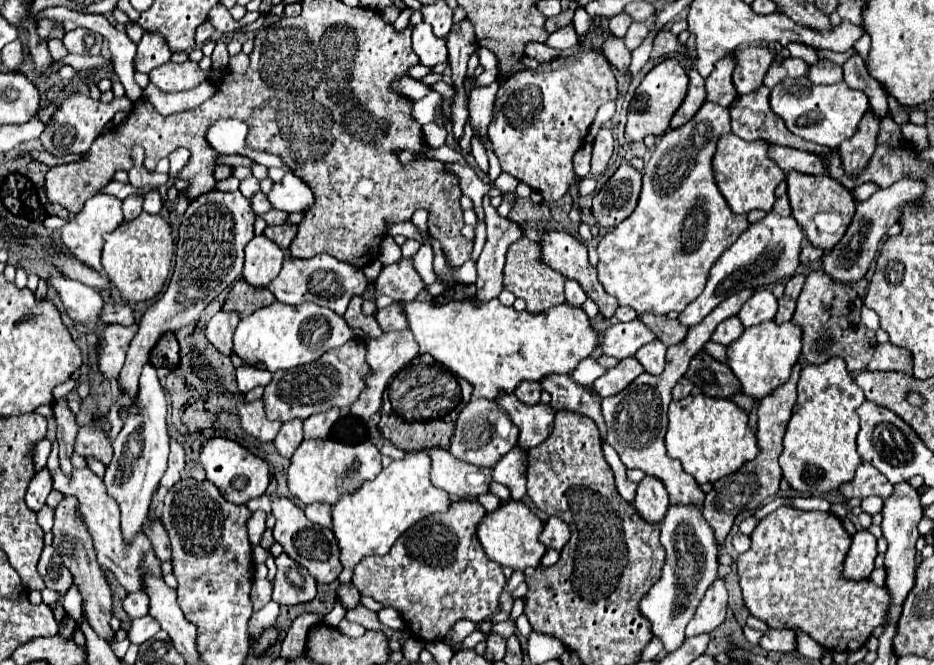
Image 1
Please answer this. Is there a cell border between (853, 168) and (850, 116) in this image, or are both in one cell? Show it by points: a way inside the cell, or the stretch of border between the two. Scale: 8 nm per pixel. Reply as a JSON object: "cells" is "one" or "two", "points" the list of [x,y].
{"cells":"two","points":[[839,148],[842,142],[854,137],[854,134],[858,131],[860,120],[862,120],[869,107]]}

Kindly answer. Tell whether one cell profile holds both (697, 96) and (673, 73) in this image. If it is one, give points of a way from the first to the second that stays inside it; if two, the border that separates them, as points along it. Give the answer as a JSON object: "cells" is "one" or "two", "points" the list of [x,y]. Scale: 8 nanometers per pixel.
{"cells":"two","points":[[669,129],[672,116],[680,108],[688,93],[689,78],[687,68]]}

